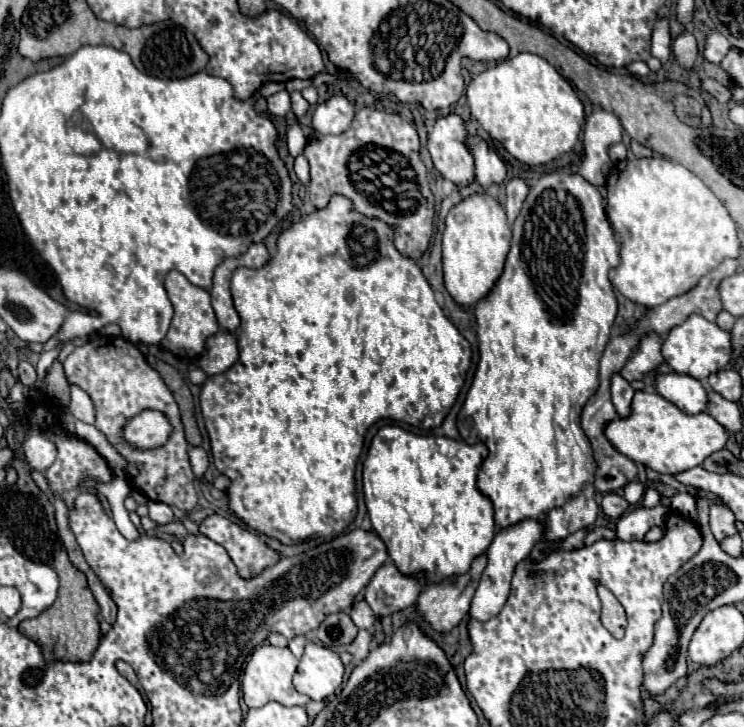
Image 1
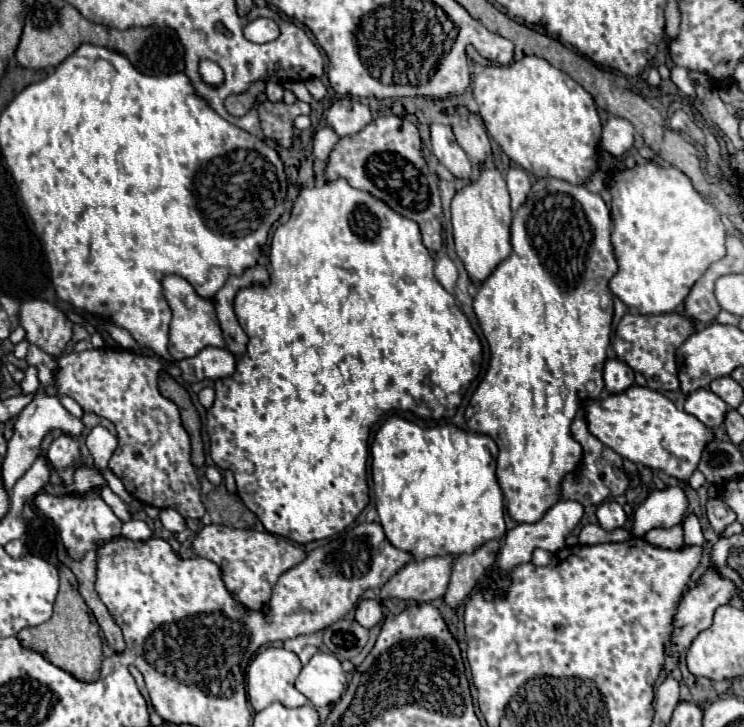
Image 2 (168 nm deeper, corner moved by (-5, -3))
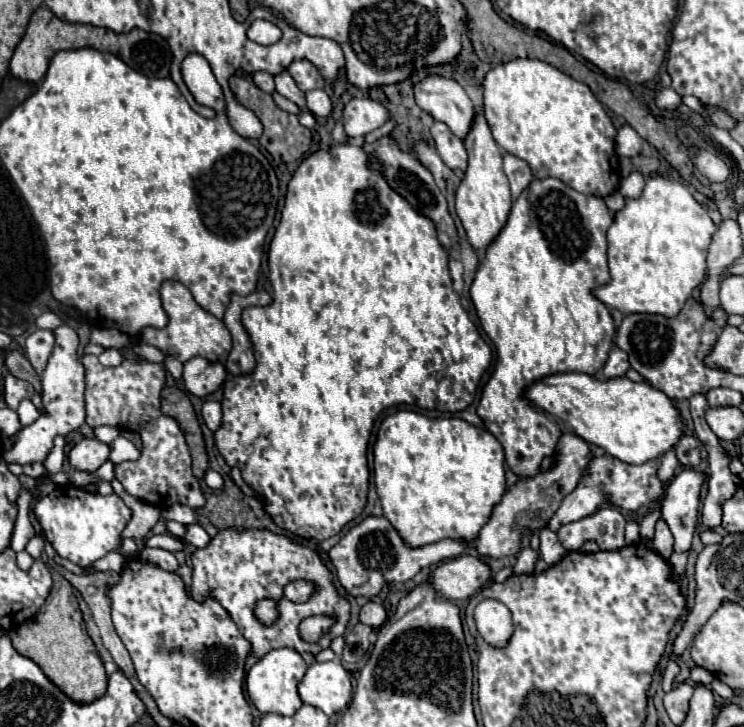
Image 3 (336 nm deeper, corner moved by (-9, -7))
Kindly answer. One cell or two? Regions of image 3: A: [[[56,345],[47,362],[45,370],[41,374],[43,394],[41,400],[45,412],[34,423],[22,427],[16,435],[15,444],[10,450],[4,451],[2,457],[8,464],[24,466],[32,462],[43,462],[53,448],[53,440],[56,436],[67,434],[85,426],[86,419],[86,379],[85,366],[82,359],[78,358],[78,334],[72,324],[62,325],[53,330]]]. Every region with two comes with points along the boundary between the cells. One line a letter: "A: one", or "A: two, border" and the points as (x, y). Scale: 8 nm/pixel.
A: one

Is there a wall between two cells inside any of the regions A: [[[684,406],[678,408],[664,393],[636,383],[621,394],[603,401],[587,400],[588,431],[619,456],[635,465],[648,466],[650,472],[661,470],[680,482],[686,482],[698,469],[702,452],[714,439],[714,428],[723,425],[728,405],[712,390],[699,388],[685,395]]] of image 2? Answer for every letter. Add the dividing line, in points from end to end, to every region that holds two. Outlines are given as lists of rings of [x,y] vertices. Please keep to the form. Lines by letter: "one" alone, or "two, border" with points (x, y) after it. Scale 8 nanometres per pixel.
A: two, border (682, 407), (687, 413), (691, 413), (711, 429)

